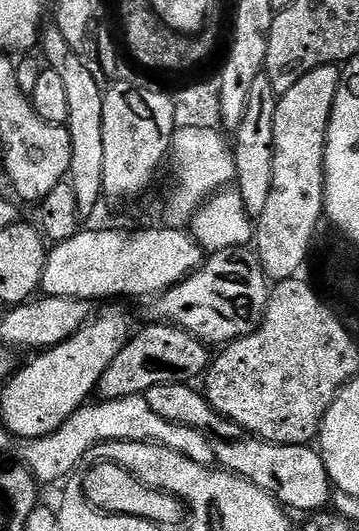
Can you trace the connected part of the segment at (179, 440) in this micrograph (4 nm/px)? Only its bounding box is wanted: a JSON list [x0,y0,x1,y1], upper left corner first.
[18,394,216,484]

